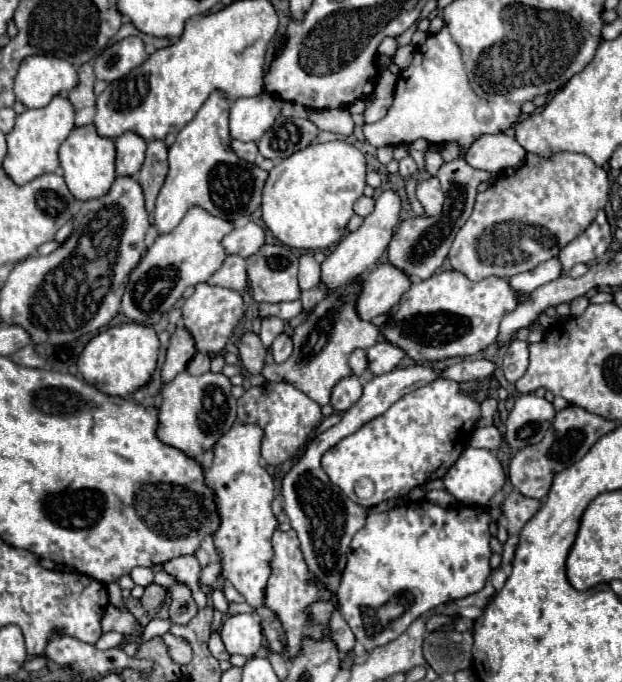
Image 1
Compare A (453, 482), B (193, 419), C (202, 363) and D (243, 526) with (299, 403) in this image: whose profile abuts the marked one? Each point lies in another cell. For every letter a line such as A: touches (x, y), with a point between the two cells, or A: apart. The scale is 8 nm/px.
A: apart
B: touches (236, 410)
C: apart
D: touches (261, 439)

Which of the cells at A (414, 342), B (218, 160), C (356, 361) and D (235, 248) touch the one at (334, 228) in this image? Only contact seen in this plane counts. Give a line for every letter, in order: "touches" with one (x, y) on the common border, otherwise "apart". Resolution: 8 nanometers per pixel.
A: apart
B: touches (262, 190)
C: apart
D: touches (264, 227)

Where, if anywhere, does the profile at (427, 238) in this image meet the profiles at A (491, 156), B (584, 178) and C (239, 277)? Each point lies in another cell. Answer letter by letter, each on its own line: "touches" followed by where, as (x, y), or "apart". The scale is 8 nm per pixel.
A: touches (473, 166)
B: touches (461, 227)
C: apart

